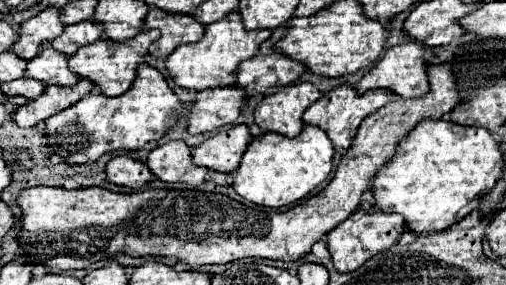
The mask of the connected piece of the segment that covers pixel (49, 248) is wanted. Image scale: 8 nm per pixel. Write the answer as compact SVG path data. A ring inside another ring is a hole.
M429 63L429 93L417 99L395 99L371 113L355 135L355 141L343 155L337 165L337 175L331 183L319 191L315 197L309 197L303 205L295 205L287 211L265 211L261 209L259 217L247 213L245 205L219 195L219 193L203 193L203 191L185 191L185 189L145 189L139 193L111 193L101 187L87 187L67 191L61 187L29 187L23 189L17 197L17 205L21 209L21 255L23 263L41 263L49 269L85 269L105 257L127 253L131 257L175 257L191 267L213 265L213 263L231 263L245 257L261 257L261 259L279 259L279 261L297 261L309 253L311 245L317 243L325 233L337 227L343 219L347 219L359 205L361 195L369 189L375 171L387 163L399 141L423 119L441 119L455 105L461 103L457 91L457 79L451 71L449 63Z

